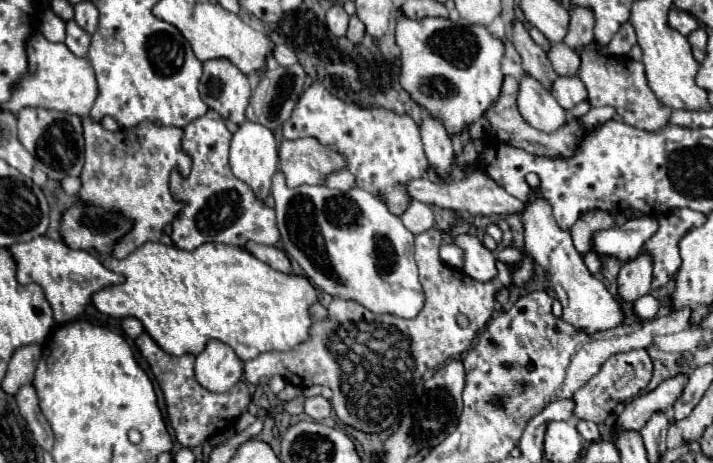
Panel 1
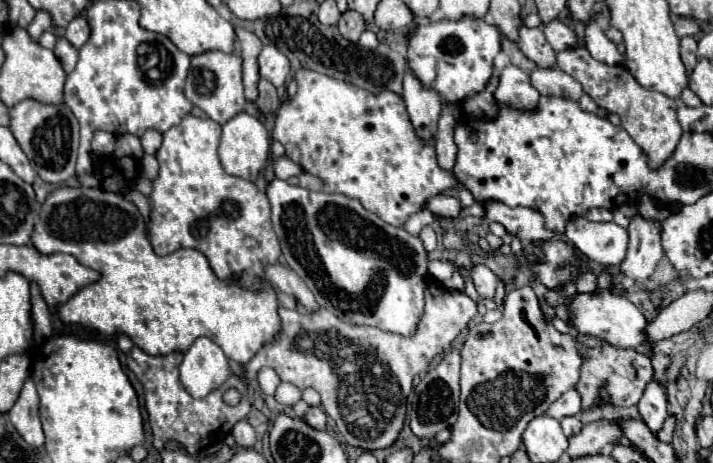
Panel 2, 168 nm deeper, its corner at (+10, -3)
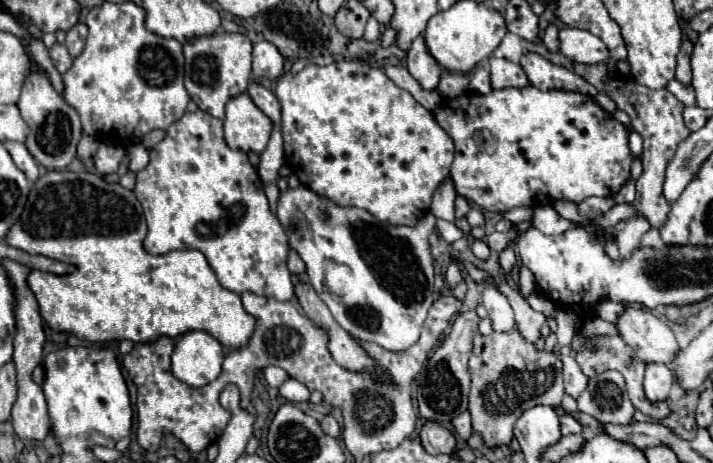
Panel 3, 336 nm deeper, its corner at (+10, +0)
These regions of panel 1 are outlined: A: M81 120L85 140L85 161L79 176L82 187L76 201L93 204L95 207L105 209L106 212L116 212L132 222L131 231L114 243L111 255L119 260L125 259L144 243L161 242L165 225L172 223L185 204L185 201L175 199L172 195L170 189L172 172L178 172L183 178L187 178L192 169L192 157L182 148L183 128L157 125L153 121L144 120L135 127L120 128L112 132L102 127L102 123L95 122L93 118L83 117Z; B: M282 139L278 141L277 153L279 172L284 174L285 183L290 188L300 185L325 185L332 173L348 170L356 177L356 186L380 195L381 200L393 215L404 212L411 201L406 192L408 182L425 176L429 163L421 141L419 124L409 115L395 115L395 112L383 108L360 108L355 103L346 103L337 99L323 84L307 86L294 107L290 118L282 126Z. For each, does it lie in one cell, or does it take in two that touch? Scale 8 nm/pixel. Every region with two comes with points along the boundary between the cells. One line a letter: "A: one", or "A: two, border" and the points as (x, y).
A: one
B: two, border (282, 138), (317, 138), (343, 156), (347, 169)

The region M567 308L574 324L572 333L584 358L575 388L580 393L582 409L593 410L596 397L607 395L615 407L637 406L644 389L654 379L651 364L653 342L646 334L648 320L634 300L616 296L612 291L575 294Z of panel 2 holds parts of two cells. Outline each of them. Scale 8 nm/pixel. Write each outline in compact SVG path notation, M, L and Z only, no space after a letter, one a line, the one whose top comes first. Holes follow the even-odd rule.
M594 291L589 294L575 294L567 308L570 313L571 321L574 324L575 331L582 334L601 338L610 342L610 345L617 348L634 350L645 356L652 356L653 342L650 342L646 334L648 320L643 311L639 310L634 300L624 298L623 295L616 296L612 291Z
M572 330L572 333L580 346L580 355L584 358L580 367L580 379L575 386L581 396L582 409L593 410L596 397L602 395L607 395L609 402L615 407L637 406L646 385L654 379L655 372L651 364L651 356L639 354L634 350L617 348L610 345L610 342L589 334L578 333L575 330Z

